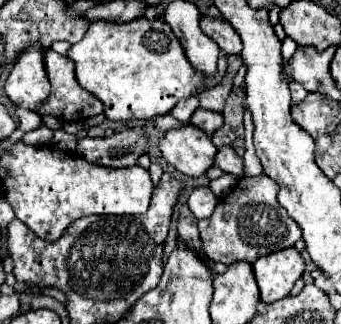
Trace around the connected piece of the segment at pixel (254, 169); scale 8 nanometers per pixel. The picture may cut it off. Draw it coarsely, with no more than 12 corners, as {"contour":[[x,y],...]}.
{"contour":[[245,107],[245,152],[243,177],[261,175],[263,167],[255,155],[253,122]]}

